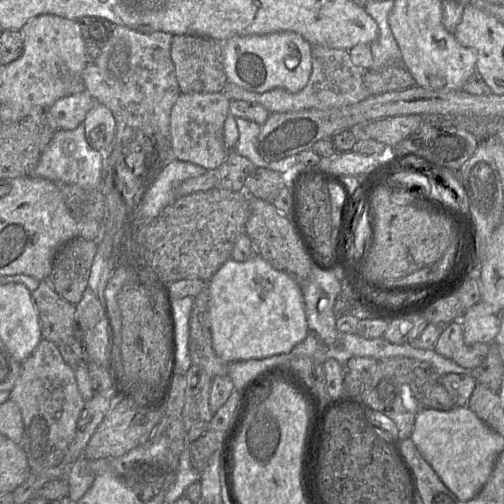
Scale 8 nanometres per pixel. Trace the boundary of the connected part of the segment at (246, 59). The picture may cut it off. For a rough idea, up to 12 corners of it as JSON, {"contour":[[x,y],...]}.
{"contour":[[291,31],[221,43],[227,80],[301,91],[311,45]]}

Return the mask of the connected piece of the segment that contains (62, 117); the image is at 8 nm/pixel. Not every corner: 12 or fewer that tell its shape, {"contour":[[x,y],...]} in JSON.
{"contour":[[86,90],[47,109],[52,127],[77,128],[95,101]]}

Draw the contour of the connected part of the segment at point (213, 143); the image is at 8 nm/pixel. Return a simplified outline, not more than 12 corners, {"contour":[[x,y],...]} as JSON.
{"contour":[[221,92],[181,93],[171,157],[206,170],[229,152]]}

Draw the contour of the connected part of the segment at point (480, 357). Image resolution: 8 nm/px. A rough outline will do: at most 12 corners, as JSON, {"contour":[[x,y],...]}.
{"contour":[[460,320],[444,326],[437,354],[468,369],[486,358],[487,343],[465,343]]}

